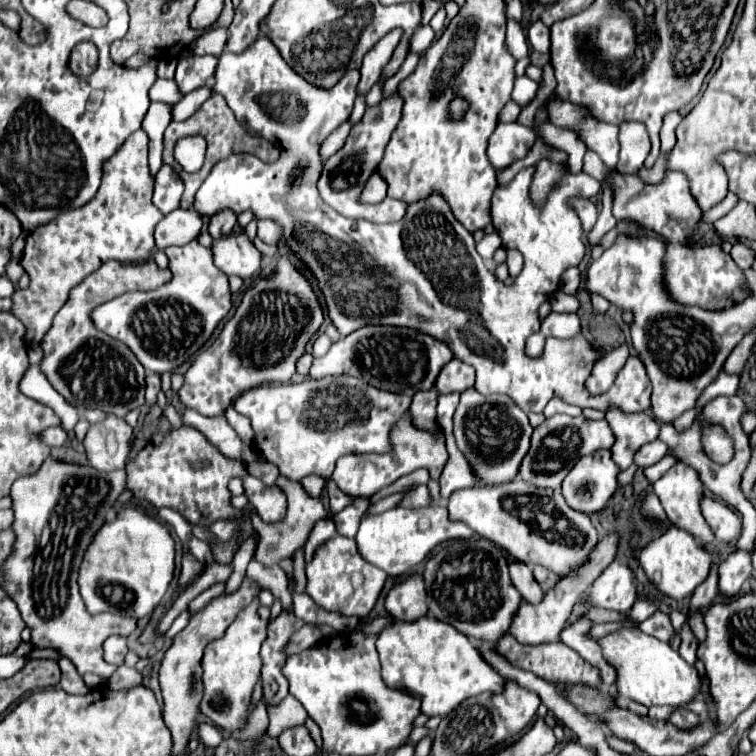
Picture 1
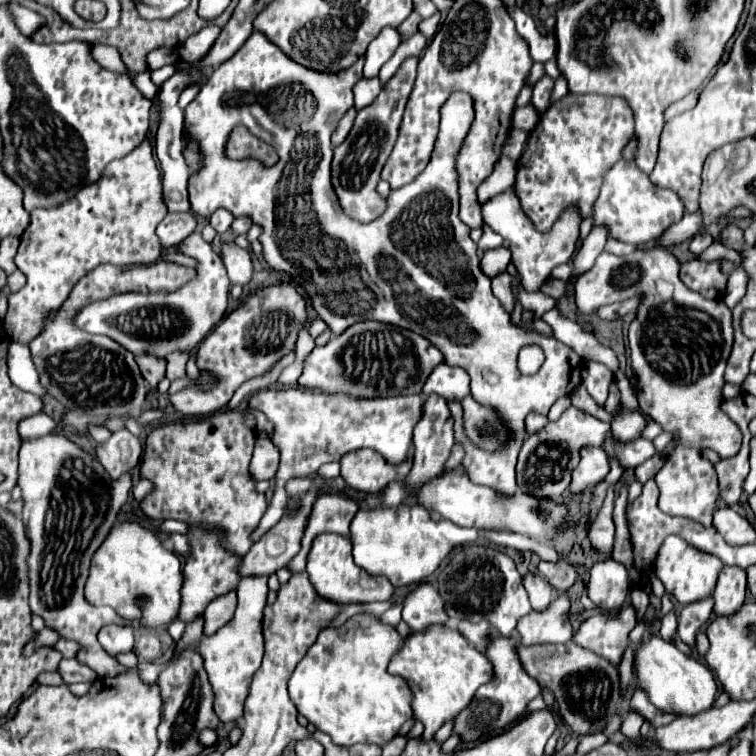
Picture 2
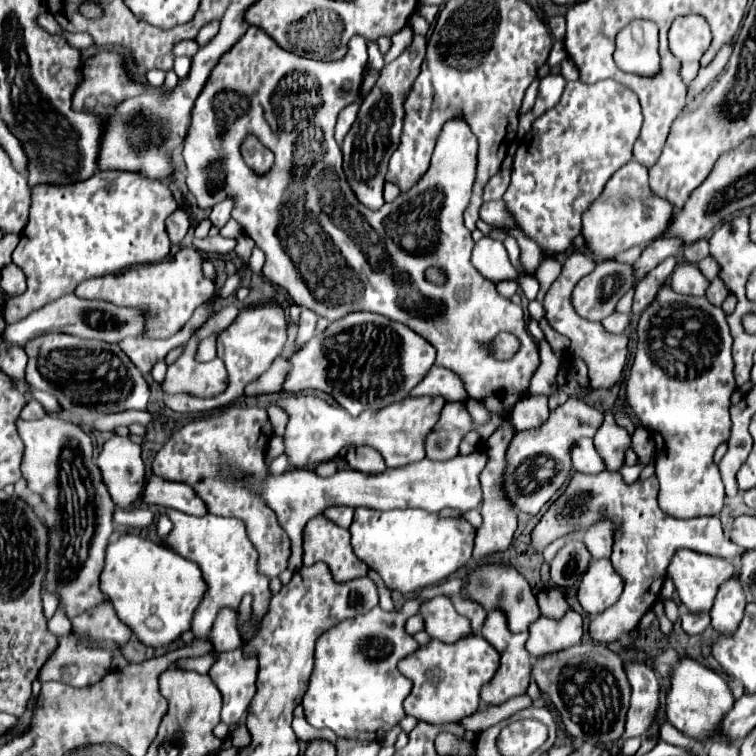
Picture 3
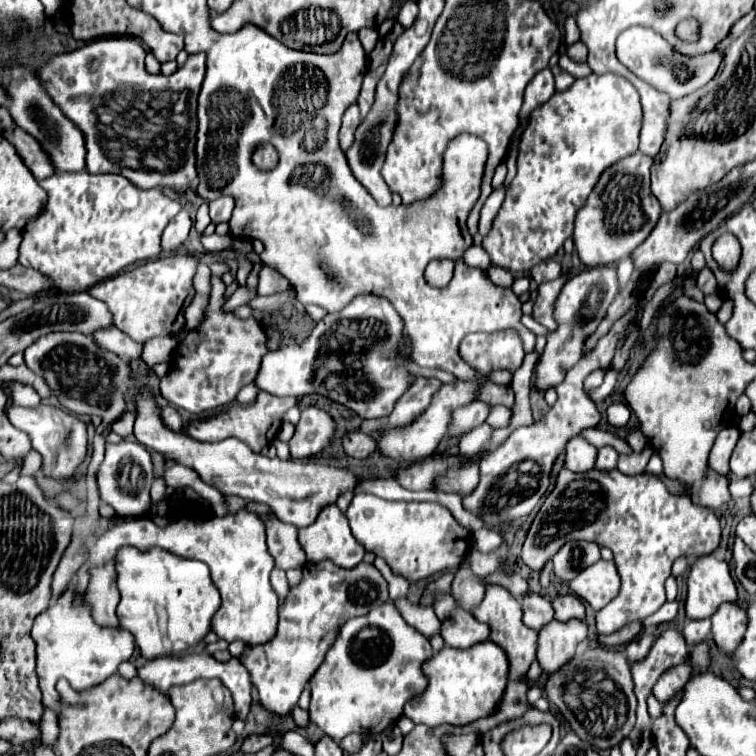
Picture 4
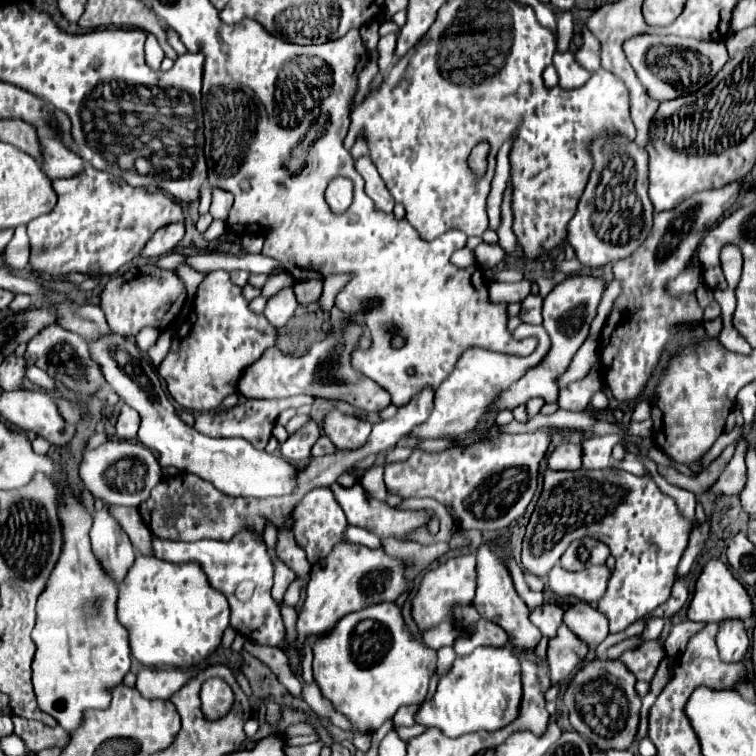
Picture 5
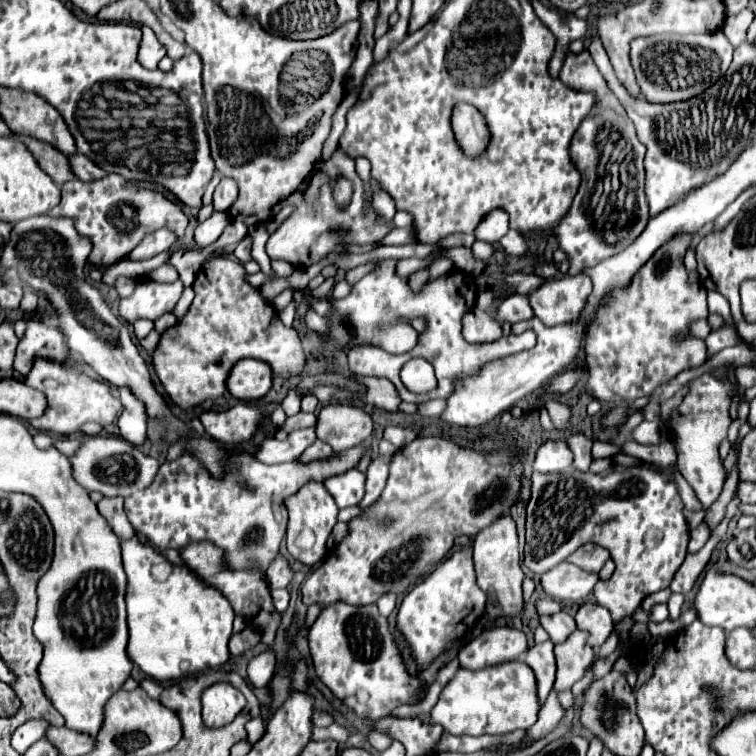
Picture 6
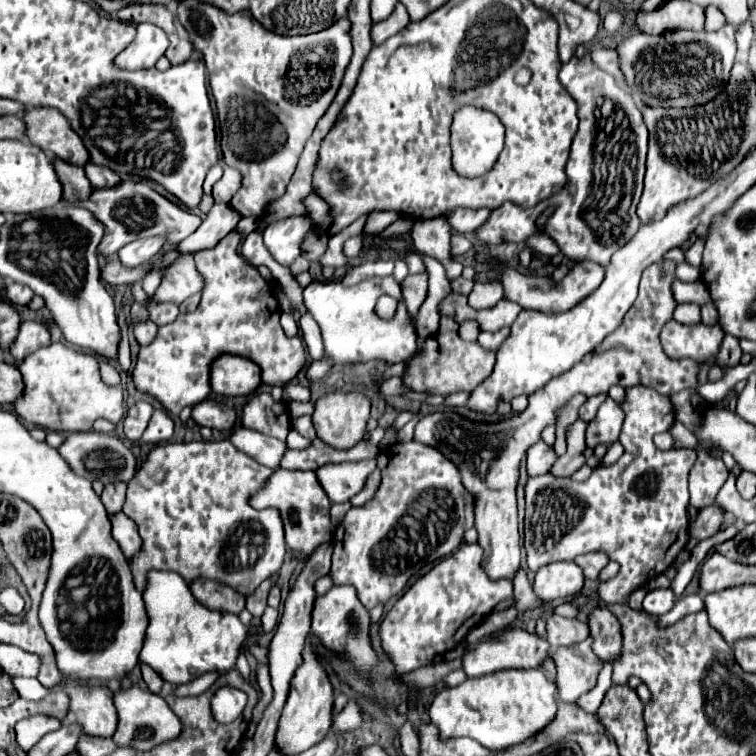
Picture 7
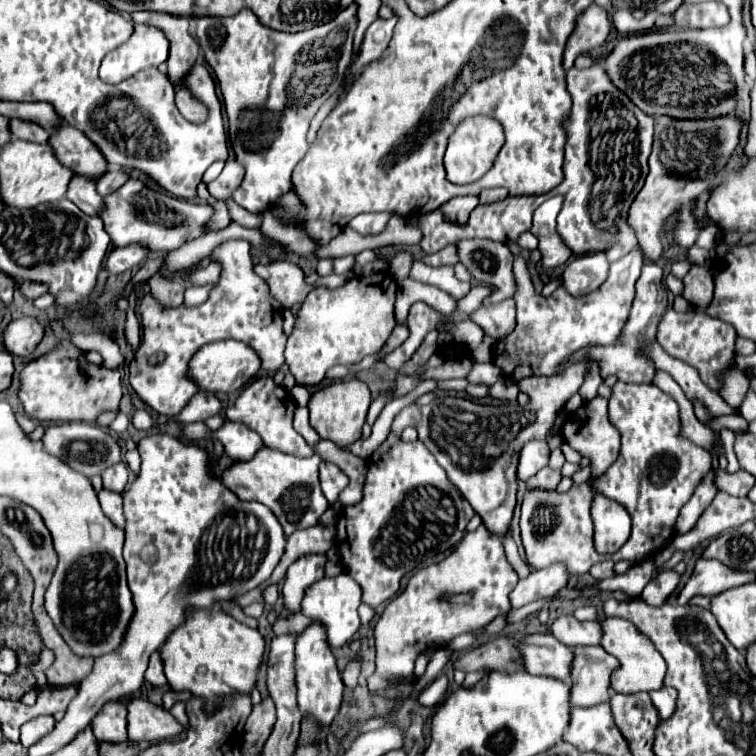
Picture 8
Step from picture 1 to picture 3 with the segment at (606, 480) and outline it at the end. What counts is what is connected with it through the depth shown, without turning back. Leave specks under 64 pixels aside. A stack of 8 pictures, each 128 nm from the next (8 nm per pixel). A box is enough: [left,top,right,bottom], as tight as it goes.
[572,438,606,474]

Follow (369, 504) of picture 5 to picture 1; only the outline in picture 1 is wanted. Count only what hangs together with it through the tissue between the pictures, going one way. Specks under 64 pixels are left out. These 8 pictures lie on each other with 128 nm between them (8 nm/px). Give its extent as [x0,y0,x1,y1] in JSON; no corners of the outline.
[356,506,474,578]

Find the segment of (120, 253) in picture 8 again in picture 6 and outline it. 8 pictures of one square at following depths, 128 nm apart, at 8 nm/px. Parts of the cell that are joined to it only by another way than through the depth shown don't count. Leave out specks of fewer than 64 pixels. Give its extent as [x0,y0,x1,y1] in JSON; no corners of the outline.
[128,230,176,260]

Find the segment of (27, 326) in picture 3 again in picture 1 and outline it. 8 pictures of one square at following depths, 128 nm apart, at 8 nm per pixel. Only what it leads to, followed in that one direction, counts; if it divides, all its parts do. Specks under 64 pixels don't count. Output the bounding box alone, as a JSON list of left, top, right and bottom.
[92,240,232,374]

